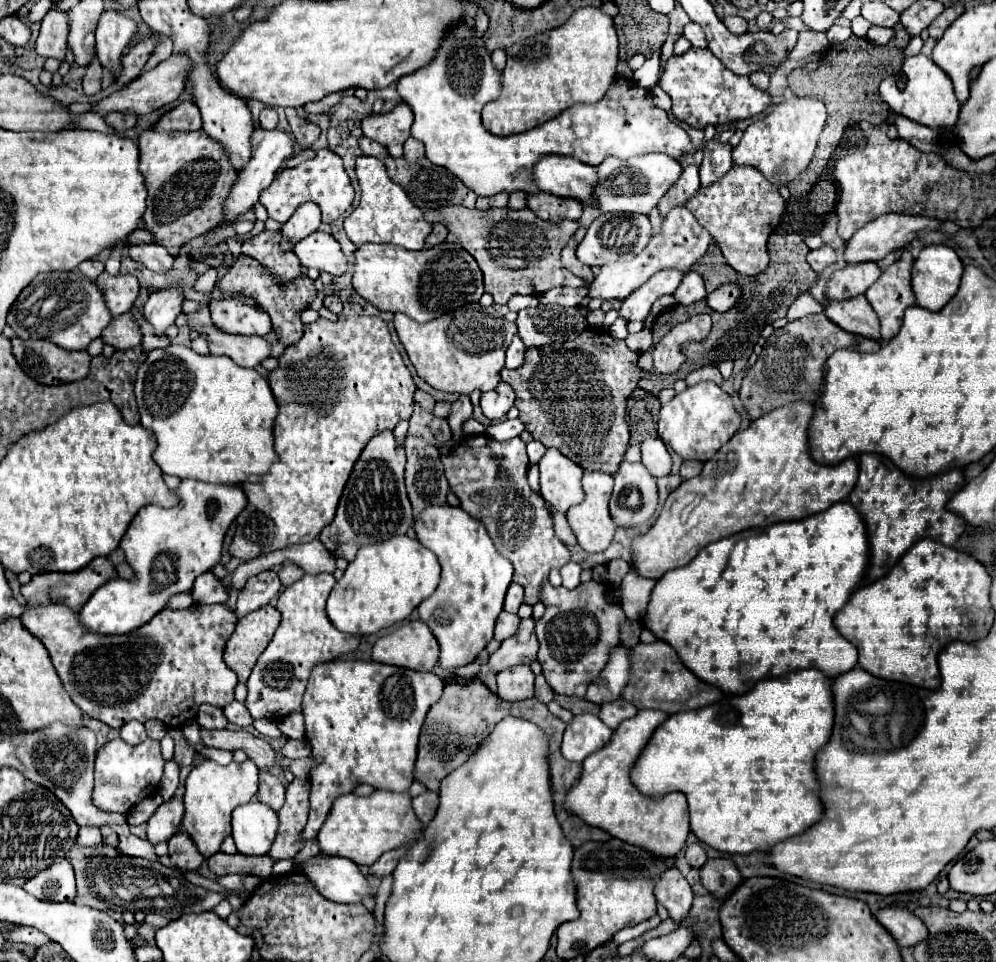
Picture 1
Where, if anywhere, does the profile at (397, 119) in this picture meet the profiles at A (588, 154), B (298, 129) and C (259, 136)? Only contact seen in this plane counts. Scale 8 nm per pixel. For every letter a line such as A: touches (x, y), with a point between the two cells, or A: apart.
A: touches (412, 114)
B: apart
C: apart

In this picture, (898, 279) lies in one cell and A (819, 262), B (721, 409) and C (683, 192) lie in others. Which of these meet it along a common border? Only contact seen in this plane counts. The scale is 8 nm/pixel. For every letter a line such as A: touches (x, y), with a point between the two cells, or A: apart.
A: apart
B: apart
C: apart

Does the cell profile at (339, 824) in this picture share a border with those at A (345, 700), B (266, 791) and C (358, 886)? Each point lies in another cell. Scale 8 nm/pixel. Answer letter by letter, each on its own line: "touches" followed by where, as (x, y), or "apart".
A: touches (329, 810)
B: apart
C: touches (341, 856)

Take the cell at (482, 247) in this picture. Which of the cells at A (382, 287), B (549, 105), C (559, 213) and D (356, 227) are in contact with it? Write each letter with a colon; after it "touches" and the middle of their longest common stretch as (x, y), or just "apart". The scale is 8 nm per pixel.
A: touches (473, 257)
B: apart
C: touches (547, 220)
D: touches (426, 219)

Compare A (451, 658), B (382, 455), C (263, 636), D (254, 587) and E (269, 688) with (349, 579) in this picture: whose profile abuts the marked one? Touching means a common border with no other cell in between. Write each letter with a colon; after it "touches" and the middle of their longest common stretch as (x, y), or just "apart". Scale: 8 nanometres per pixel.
A: touches (439, 574)
B: touches (375, 542)
C: apart
D: apart
E: touches (330, 619)

